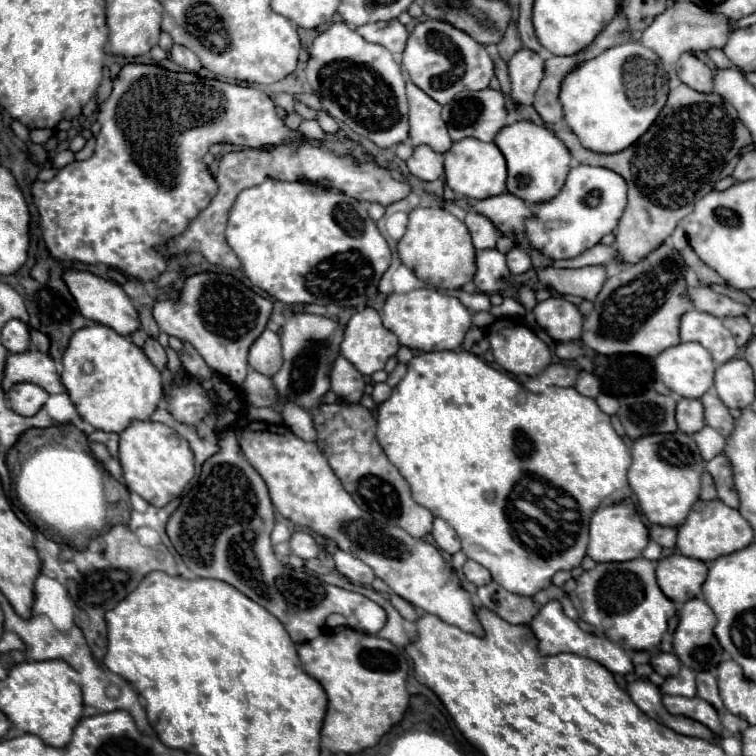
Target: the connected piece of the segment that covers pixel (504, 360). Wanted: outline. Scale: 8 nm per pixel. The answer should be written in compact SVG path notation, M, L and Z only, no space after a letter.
M497 318L489 328L489 344L495 362L511 374L537 376L551 364L551 350L527 326Z

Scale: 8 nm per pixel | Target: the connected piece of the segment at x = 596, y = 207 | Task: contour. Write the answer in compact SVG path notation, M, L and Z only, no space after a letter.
M579 164L569 170L565 184L555 198L535 206L533 216L525 220L525 238L531 248L551 260L575 258L617 228L625 204L627 182L619 174L607 168Z

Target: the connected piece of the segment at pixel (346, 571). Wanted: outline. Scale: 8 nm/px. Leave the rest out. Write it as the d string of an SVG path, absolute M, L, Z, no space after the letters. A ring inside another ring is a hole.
M335 550L333 560L335 560L335 568L355 584L371 584L375 578L373 570L365 562L361 562L359 558L355 558L353 554L347 554L343 550Z

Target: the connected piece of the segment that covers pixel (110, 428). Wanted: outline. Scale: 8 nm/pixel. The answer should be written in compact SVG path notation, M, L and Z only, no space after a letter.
M103 324L85 326L71 336L63 354L61 382L79 416L103 432L119 434L131 420L149 420L163 398L161 374L145 352L129 336L121 336Z

